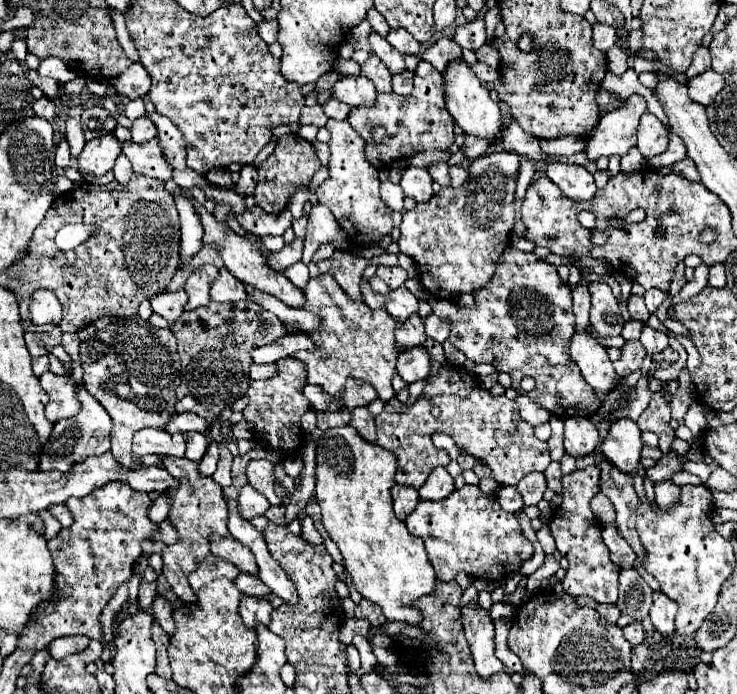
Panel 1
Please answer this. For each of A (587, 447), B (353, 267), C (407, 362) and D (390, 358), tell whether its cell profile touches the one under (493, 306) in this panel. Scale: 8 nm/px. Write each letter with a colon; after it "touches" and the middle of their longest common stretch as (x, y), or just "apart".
A: touches (577, 415)
B: apart
C: apart
D: apart

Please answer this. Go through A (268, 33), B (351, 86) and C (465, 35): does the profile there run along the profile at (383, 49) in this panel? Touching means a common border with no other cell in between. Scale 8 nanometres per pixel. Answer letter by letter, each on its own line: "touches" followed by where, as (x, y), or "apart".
A: apart
B: apart
C: apart

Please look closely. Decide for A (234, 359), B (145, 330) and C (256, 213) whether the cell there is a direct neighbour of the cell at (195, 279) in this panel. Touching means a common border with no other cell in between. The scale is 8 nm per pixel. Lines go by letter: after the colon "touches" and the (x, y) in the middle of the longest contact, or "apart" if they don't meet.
A: touches (198, 307)
B: apart
C: apart

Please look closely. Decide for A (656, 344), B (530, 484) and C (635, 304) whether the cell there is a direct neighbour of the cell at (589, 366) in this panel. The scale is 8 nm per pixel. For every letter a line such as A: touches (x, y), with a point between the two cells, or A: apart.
A: apart
B: apart
C: apart

